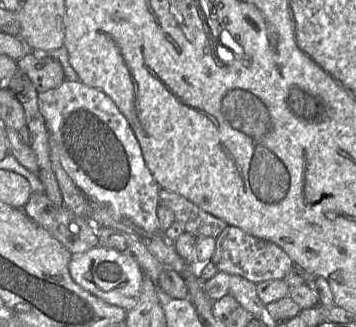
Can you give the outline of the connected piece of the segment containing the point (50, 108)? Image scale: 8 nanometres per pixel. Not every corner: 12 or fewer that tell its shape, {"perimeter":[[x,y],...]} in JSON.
{"perimeter":[[39,94],[64,170],[92,203],[164,235],[160,186],[113,100]]}

